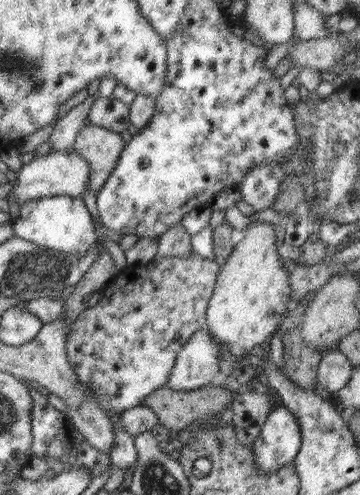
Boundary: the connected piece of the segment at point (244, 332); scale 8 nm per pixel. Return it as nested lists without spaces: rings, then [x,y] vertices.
[[[254,221],[244,229],[244,238],[219,270],[206,309],[206,328],[219,342],[241,346],[247,353],[258,352],[277,332],[291,298],[288,274],[277,251],[274,226]]]

